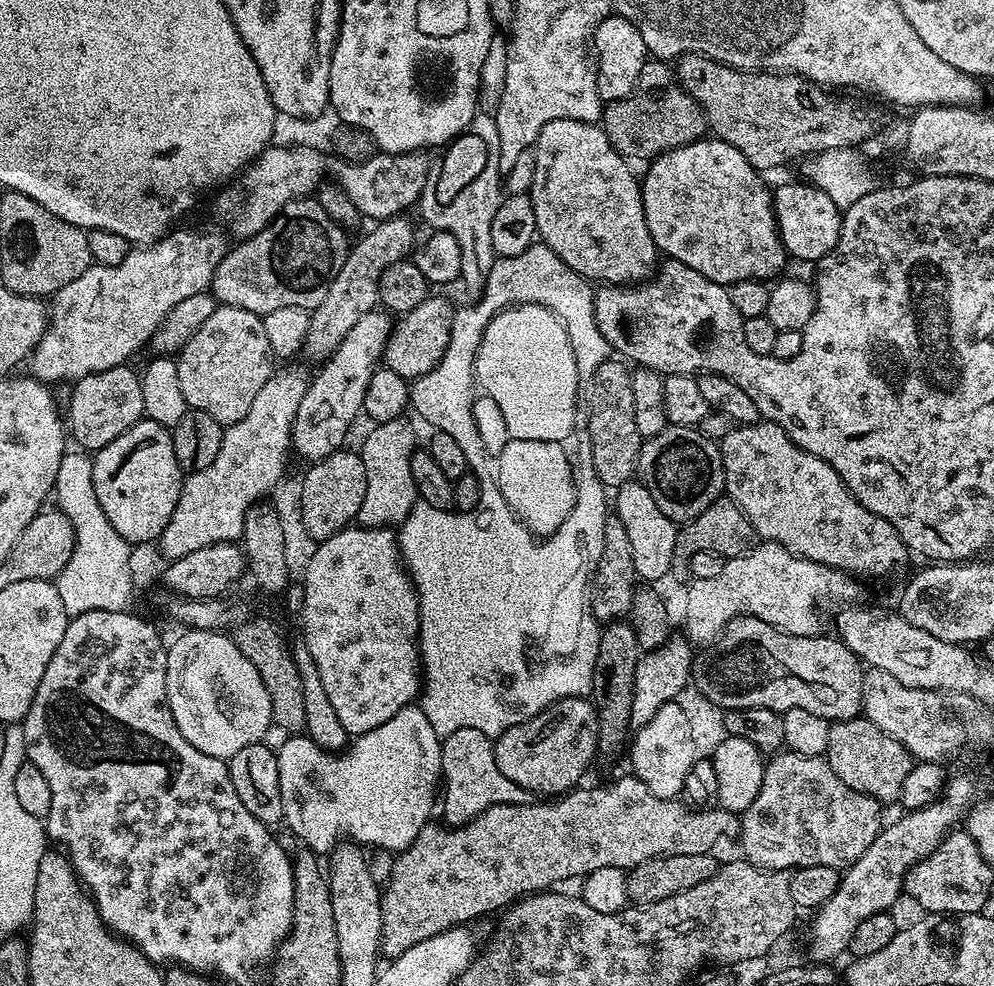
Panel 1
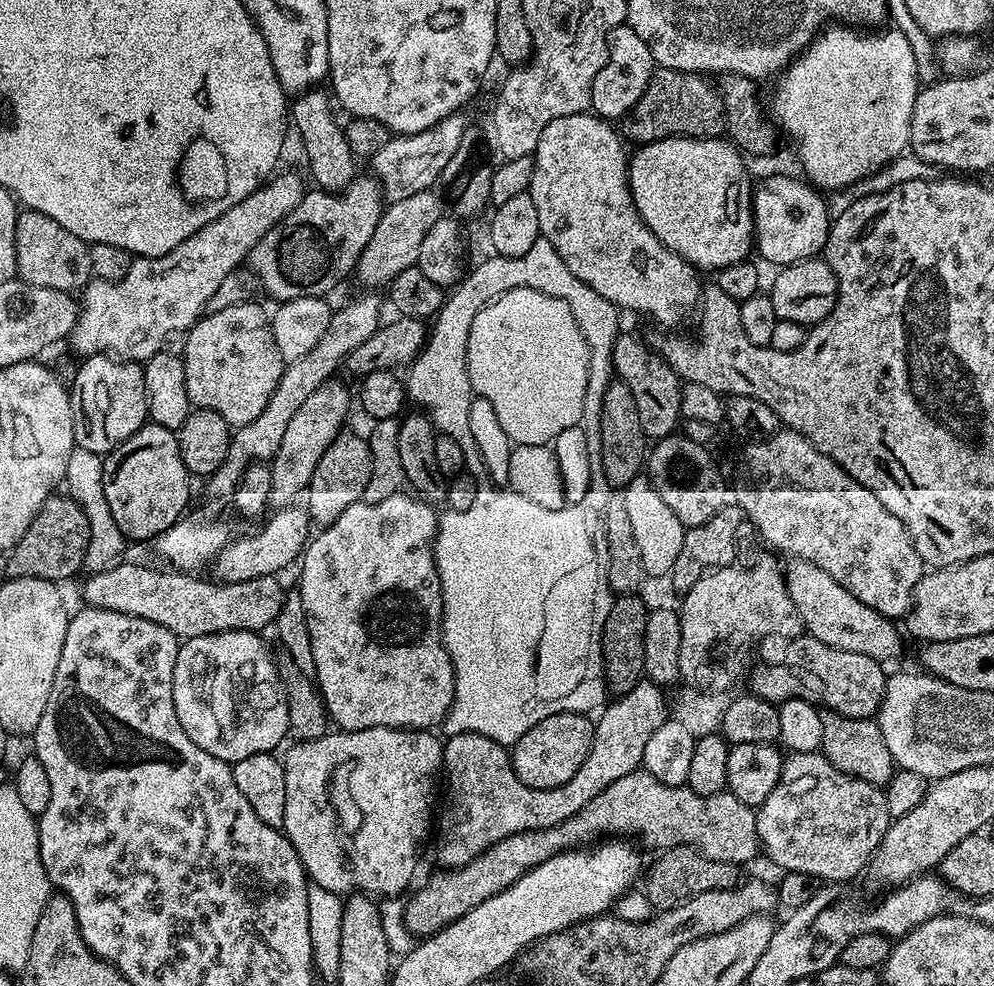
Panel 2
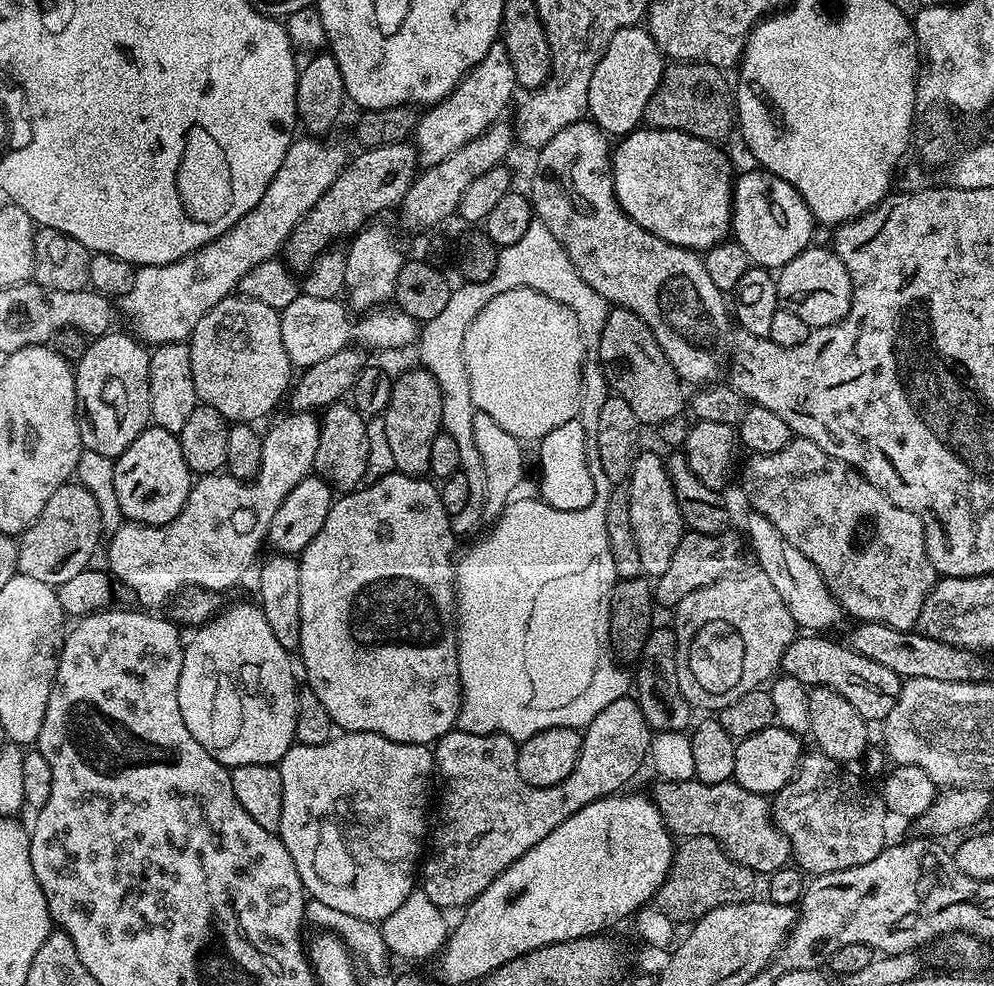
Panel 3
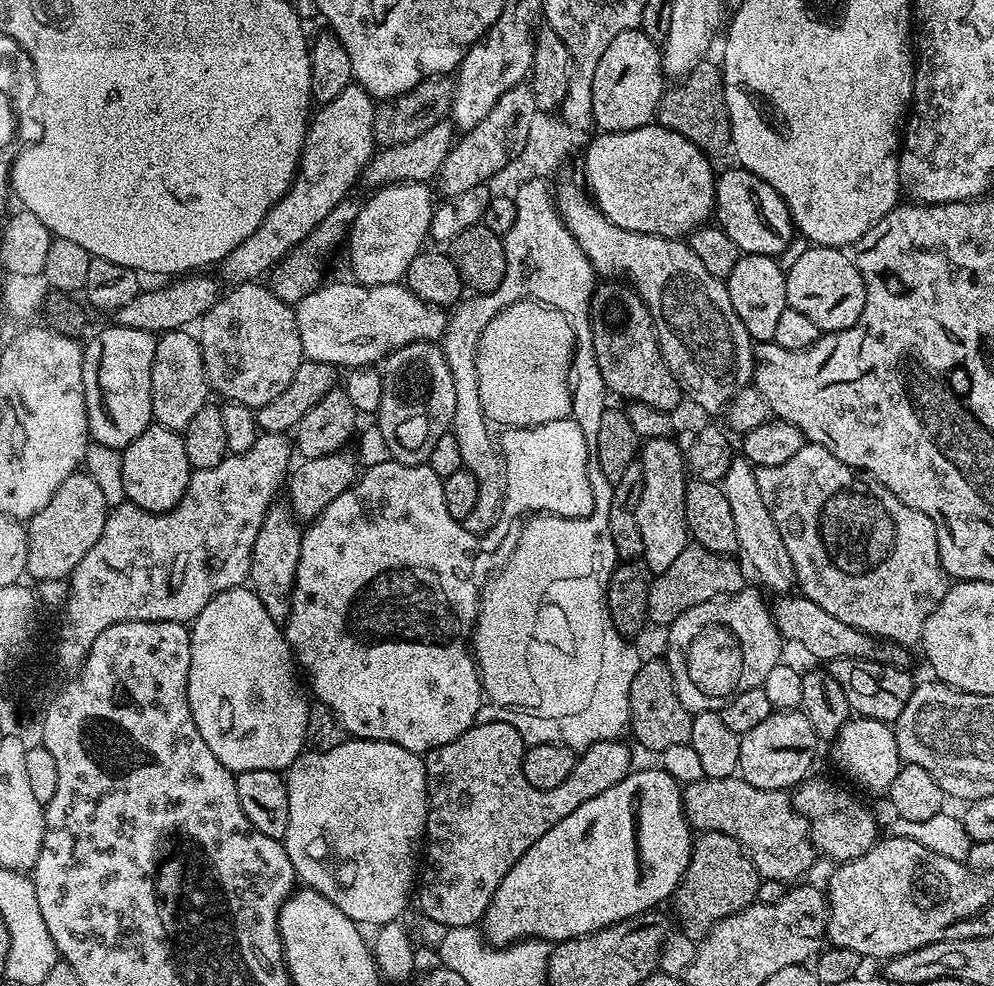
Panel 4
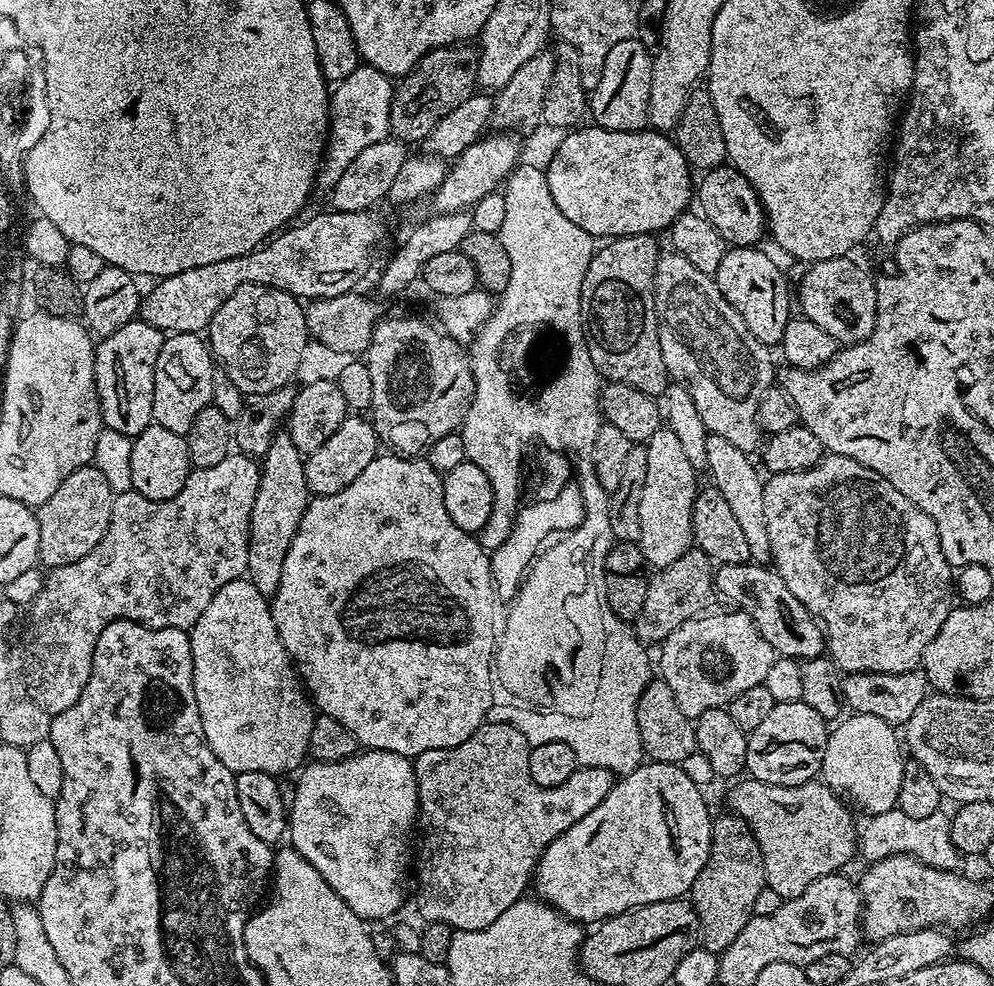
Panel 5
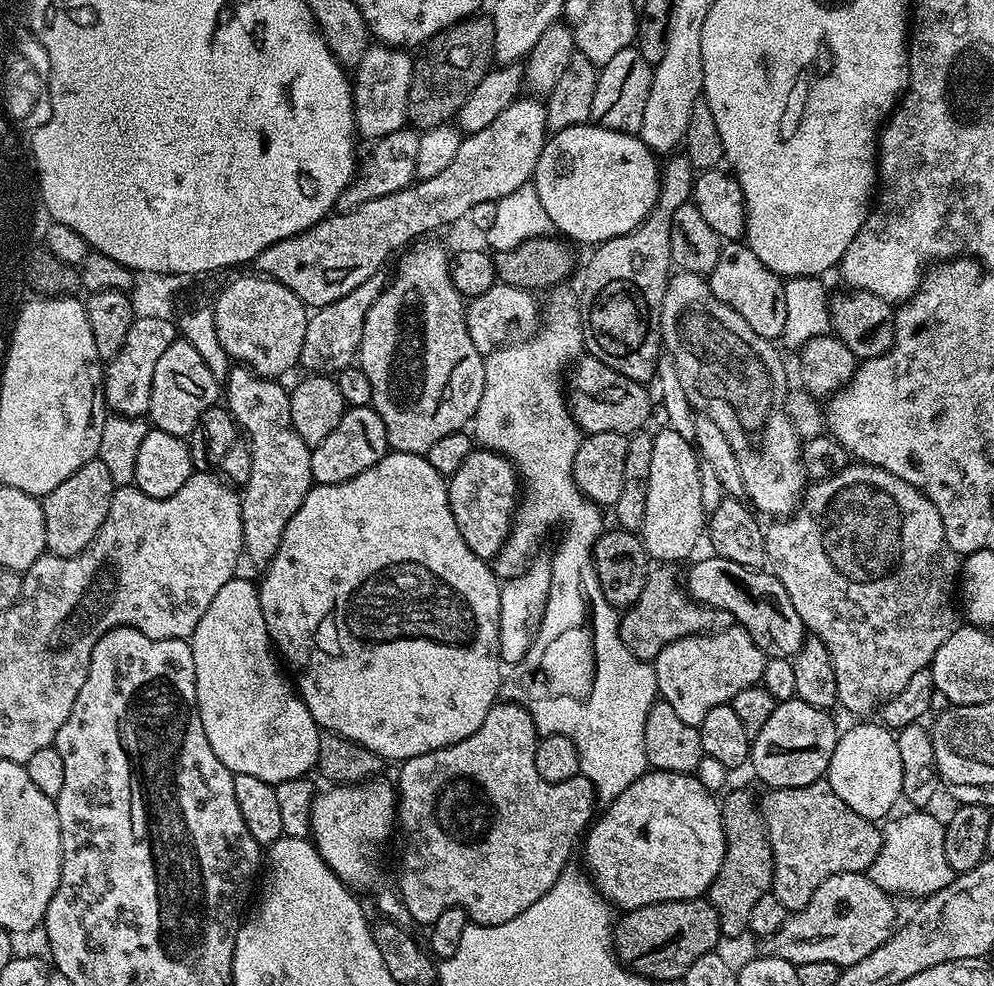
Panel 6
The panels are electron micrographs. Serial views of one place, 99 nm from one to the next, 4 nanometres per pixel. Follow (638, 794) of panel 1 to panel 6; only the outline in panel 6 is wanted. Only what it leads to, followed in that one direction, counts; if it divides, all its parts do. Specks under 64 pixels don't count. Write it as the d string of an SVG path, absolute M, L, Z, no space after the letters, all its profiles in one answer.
M821 778L810 782L810 786L794 786L793 788L773 788L759 797L760 813L766 826L766 834L770 838L770 846L774 854L774 878L772 893L786 906L789 913L800 912L814 898L814 890L826 882L834 874L843 872L867 873L882 846L881 829L873 821L867 820L842 802L831 789L827 779Z

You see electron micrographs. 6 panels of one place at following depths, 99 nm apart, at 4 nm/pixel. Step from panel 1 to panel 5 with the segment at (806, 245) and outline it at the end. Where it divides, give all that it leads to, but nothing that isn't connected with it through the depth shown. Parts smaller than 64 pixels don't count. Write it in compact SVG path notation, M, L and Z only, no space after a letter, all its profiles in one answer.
M731 166L710 168L698 180L699 211L708 219L710 226L722 234L722 238L731 247L751 248L759 245L760 235L766 232L764 208L760 205L760 196L746 182L744 175Z

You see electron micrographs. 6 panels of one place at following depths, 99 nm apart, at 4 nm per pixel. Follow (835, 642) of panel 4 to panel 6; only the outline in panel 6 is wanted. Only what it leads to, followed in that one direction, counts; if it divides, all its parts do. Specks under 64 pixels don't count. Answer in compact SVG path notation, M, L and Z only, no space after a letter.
M708 554L705 560L698 561L689 570L688 576L686 572L686 591L697 604L733 616L736 619L733 621L750 634L765 657L777 656L786 660L796 656L804 645L806 629L802 618L798 618L794 610L794 602L790 602L786 586L782 586L782 582L778 582L771 571L747 568L738 562Z

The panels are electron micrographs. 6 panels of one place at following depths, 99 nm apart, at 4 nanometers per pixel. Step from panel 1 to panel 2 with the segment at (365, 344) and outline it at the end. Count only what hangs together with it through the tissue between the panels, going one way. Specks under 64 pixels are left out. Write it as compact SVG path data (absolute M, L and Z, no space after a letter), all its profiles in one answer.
M333 378L327 384L318 386L318 390L314 390L314 394L310 394L310 398L302 402L302 407L294 413L294 418L290 418L290 426L286 426L282 444L278 446L275 456L270 461L270 504L273 509L291 505L295 501L292 499L299 492L301 495L307 489L310 478L314 474L314 466L318 466L318 458L345 427L344 419L348 416L348 388L338 381L339 379Z

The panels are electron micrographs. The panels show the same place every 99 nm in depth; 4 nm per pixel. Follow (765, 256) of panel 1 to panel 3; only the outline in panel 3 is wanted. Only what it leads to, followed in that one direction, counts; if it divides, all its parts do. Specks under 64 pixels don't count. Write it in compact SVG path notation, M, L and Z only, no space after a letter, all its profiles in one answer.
M641 126L628 133L615 145L612 154L612 177L614 190L622 210L638 226L658 238L679 248L691 248L703 254L715 244L729 239L732 231L732 190L734 171L724 157L723 147L711 140L703 140L678 130L662 130Z

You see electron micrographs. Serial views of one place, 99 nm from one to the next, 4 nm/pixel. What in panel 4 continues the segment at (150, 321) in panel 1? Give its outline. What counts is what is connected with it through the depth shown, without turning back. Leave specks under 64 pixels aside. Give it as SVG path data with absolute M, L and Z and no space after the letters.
M353 82L346 86L346 90L342 90L342 94L338 94L338 98L321 104L315 109L304 139L300 164L296 168L296 176L292 180L291 188L266 214L262 226L258 226L258 230L254 230L254 234L250 234L250 238L246 238L246 242L239 244L219 265L218 271L229 280L227 282L229 285L235 286L259 281L260 275L264 271L265 275L269 270L275 268L277 262L289 250L298 246L302 242L302 238L306 238L306 234L310 234L310 230L314 230L314 226L318 226L318 222L322 222L322 218L326 218L326 214L330 214L330 210L334 210L334 206L338 206L338 202L345 200L351 193L348 191L351 190L352 183L361 179L363 170L372 159L374 149L377 147L376 139L372 136L376 105L377 101L373 100L372 95L361 84Z

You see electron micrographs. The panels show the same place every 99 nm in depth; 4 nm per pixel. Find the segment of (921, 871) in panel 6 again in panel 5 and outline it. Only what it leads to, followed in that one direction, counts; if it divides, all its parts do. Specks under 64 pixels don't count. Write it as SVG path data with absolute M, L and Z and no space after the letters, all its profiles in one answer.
M895 807L892 808L890 811L873 814L871 815L866 821L868 821L865 826L863 824L861 832L858 836L858 850L860 853L860 858L863 858L863 863L866 863L867 865L872 864L874 861L880 861L884 857L890 857L890 856L913 856L916 860L920 860L927 865L934 866L936 869L946 869L948 871L963 871L965 868L963 868L964 864L966 864L966 858L961 855L959 850L954 846L953 840L950 838L950 824L951 824L951 817L945 812L945 811L939 811L935 812L934 814L930 814L927 818L913 818L908 814L905 814L899 810L899 808Z

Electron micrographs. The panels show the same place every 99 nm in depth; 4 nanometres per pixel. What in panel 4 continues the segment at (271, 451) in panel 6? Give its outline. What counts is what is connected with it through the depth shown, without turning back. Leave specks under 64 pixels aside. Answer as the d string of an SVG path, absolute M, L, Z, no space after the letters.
M274 502L266 510L266 518L262 518L262 530L258 530L258 538L254 538L254 546L250 554L250 570L248 580L252 593L266 606L266 614L277 622L287 621L292 605L292 591L298 570L298 558L302 554L301 525L287 503Z

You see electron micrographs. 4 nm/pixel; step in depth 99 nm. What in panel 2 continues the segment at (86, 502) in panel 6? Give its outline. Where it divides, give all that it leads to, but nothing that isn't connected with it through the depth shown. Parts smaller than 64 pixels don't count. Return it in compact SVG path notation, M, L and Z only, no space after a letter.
M53 494L38 510L30 530L7 553L7 575L18 578L42 578L53 582L68 580L76 571L84 568L86 550L90 542L90 522L72 497L67 494Z

